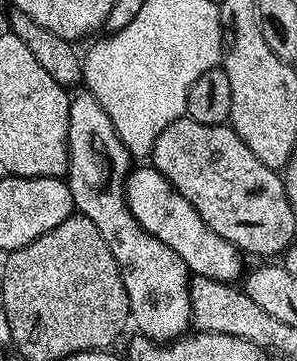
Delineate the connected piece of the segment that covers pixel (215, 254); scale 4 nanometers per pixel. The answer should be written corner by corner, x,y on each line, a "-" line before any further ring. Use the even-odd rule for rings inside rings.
140,164
140,166
129,173
124,183
124,198
128,202
130,212
134,220
150,236
162,240
166,248
174,248
178,256
189,268
189,271
195,277
209,278
229,284
235,283
241,277
240,258
241,251
236,249
234,244
222,240
218,232
214,232
198,216
198,212
173,188
160,173
156,171
155,166
151,164
-
240,274
240,275
239,275
-
236,277
238,277
236,279

